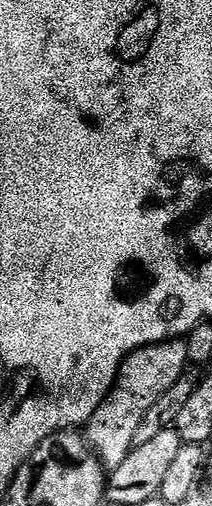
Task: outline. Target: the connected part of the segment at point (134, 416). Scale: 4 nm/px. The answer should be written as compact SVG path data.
M182 339L146 344L123 359L107 397L85 426L85 439L92 452L99 458L104 469L113 470L125 462L136 443L135 435L147 416L147 411L157 408L159 399L164 398L175 383L183 376L189 357L187 344Z

